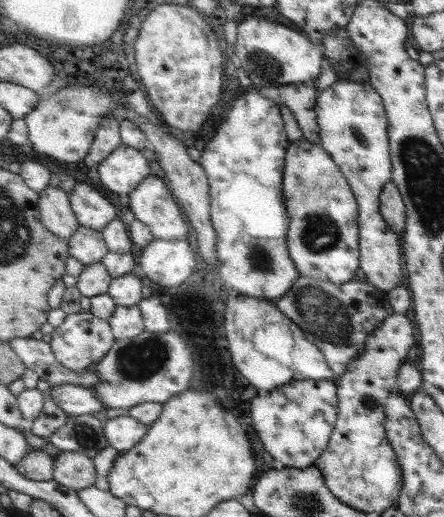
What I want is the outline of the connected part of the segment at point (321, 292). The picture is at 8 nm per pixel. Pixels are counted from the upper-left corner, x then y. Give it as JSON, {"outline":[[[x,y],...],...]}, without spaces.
{"outline":[[[301,276],[293,282],[291,290],[285,296],[271,304],[281,316],[301,328],[305,340],[313,342],[319,348],[329,370],[333,372],[333,378],[347,372],[349,364],[363,354],[365,344],[373,336],[373,332],[381,324],[385,324],[389,316],[393,316],[385,292],[375,290],[369,282],[355,280],[345,284],[329,284]]]}

